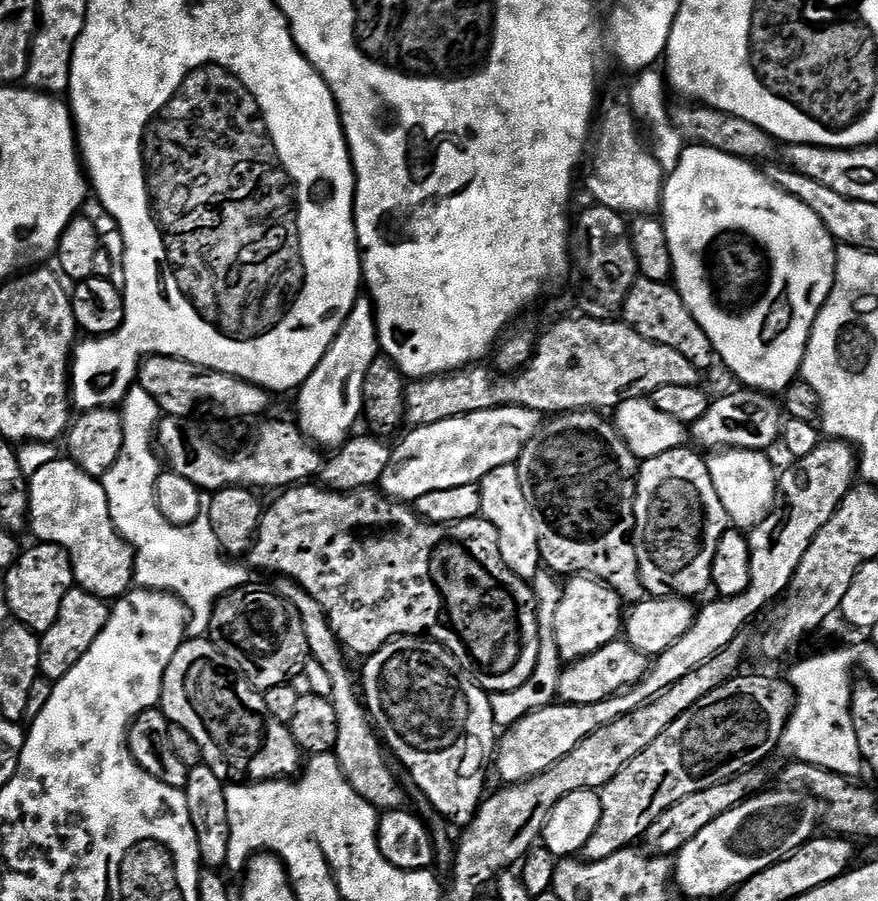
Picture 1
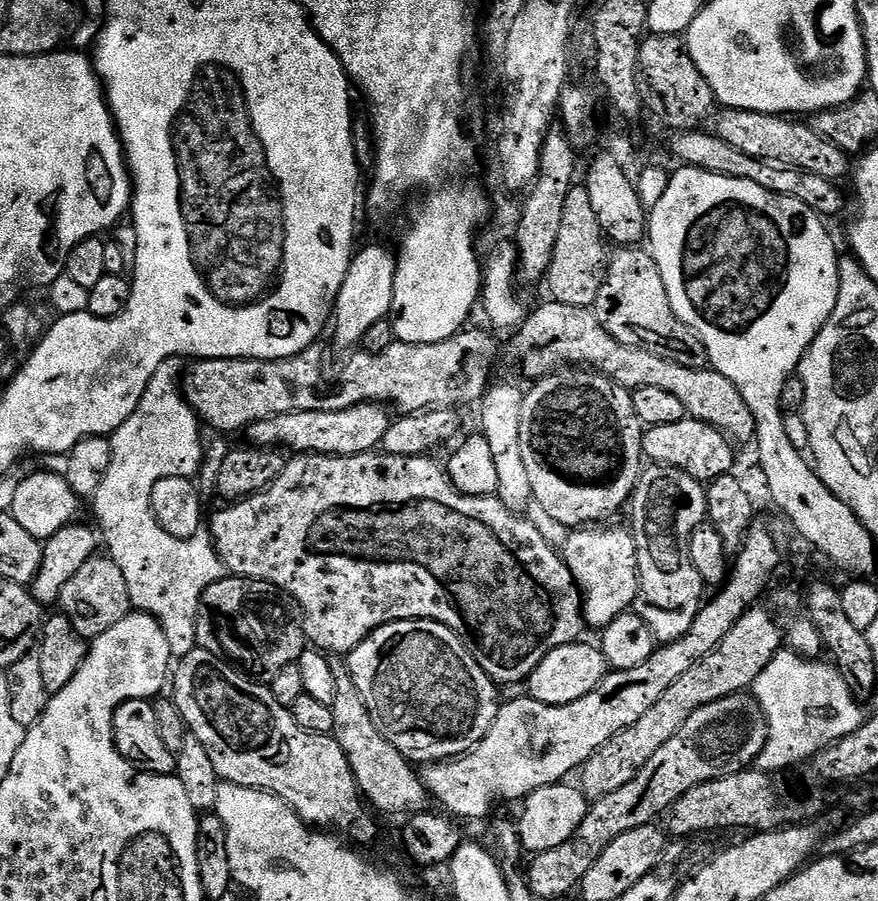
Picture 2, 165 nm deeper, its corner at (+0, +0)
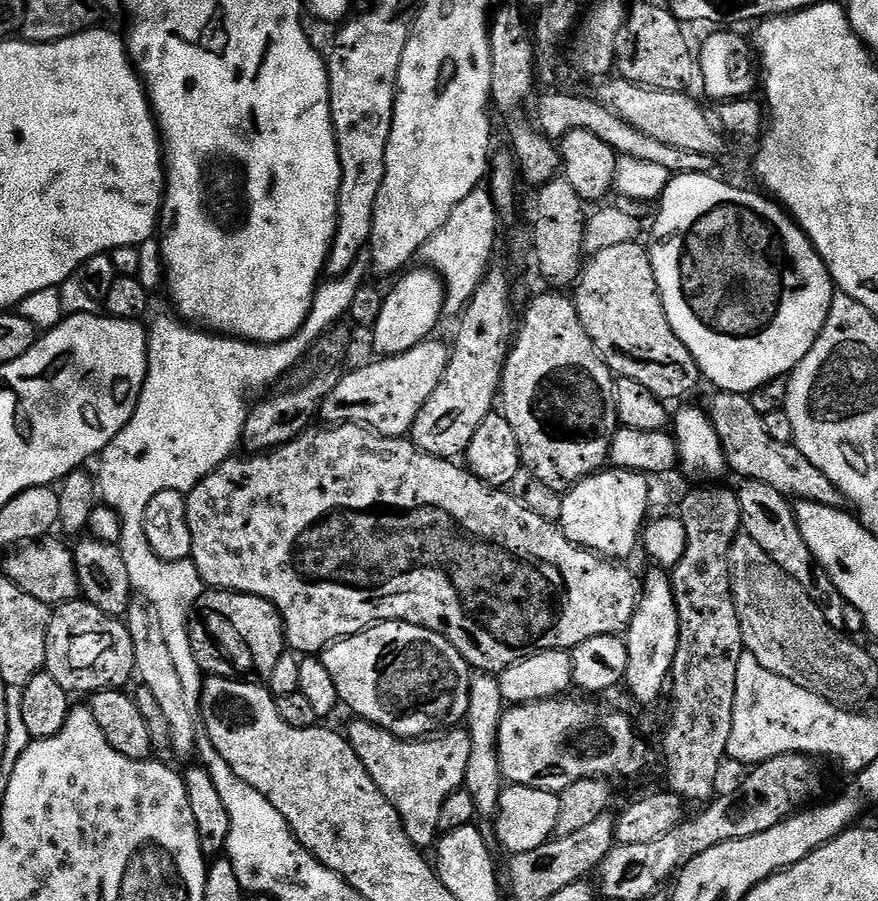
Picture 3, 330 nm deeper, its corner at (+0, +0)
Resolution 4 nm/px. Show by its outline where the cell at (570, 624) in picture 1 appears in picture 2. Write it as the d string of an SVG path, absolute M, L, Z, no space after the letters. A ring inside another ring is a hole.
M584 526L568 533L568 540L562 547L564 565L570 574L582 597L582 620L596 630L603 630L614 622L622 613L629 611L636 603L636 595L640 593L640 575L636 573L636 547L631 531L624 528L604 528L608 526Z

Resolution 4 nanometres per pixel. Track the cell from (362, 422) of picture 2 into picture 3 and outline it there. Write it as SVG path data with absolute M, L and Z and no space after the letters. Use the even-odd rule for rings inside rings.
M436 339L423 340L418 346L397 356L376 358L373 364L364 364L361 368L354 369L353 372L352 369L345 371L338 386L334 386L334 390L330 390L328 397L320 401L320 416L328 419L325 421L332 426L361 424L364 428L371 428L373 432L382 436L407 437L418 418L418 410L422 410L422 406L426 406L426 398L430 398L430 394L438 390L438 382L442 382L448 365L449 345Z

